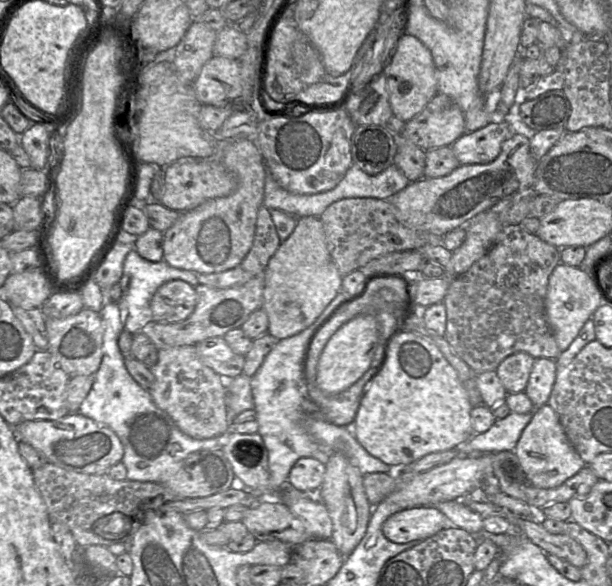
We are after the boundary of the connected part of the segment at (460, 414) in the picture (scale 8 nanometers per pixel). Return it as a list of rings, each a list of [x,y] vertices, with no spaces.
[[[394,330],[378,370],[362,395],[351,429],[369,454],[401,468],[427,454],[458,448],[474,435],[469,396],[435,344],[416,333]]]

